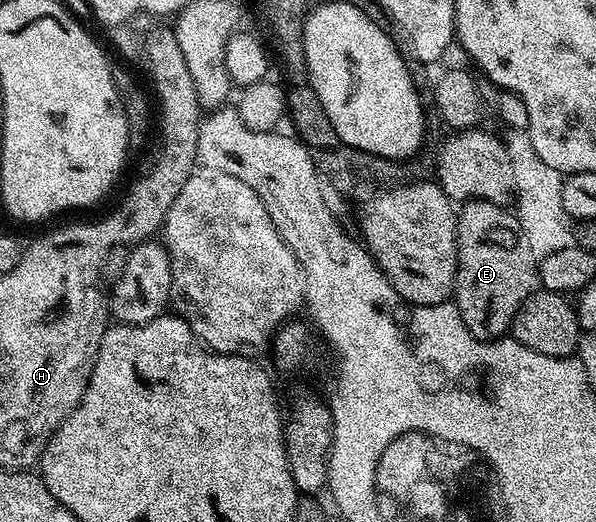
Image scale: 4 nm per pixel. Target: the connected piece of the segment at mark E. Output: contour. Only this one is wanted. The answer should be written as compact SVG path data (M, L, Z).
M468 200L458 209L455 233L459 261L453 302L469 334L478 340L506 337L517 310L537 288L537 259L530 252L516 213L488 200Z

